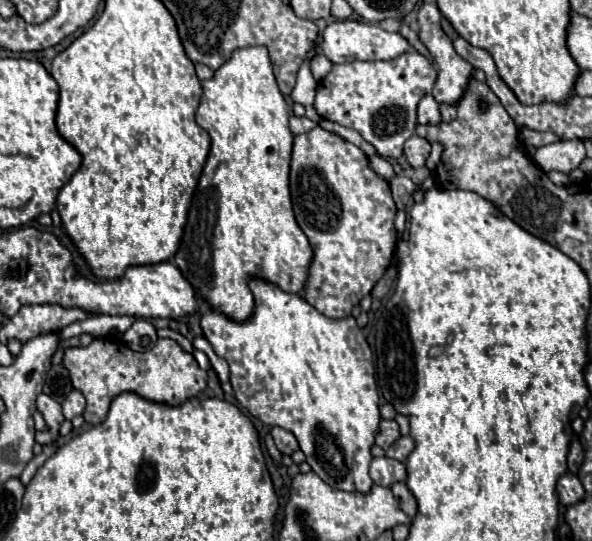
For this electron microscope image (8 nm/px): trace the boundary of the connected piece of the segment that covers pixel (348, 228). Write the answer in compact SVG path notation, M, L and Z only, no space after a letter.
M320 126L306 134L294 136L294 150L292 150L292 166L290 166L290 192L296 222L302 232L308 236L314 260L310 264L310 278L306 282L304 298L312 304L320 314L340 320L350 316L352 308L360 304L364 296L368 296L374 284L384 276L396 248L396 204L390 194L390 186L384 178L380 178L366 158L366 154Z

